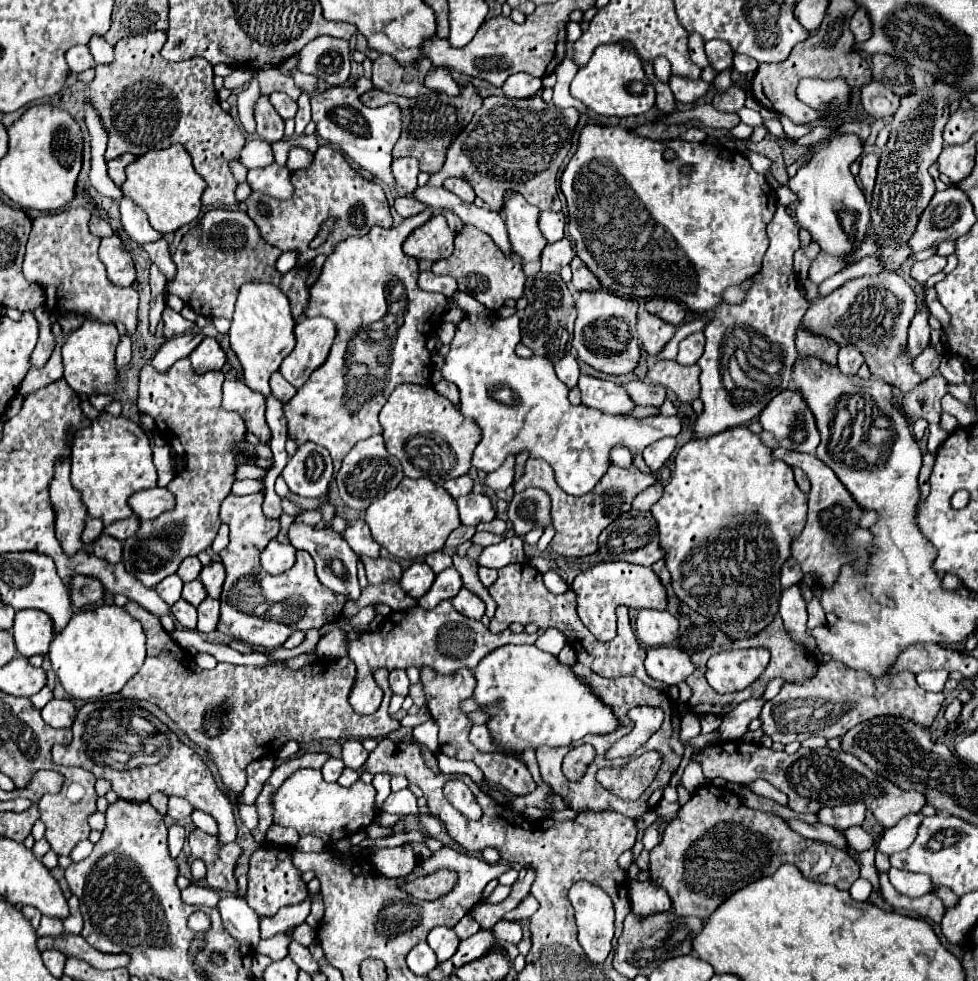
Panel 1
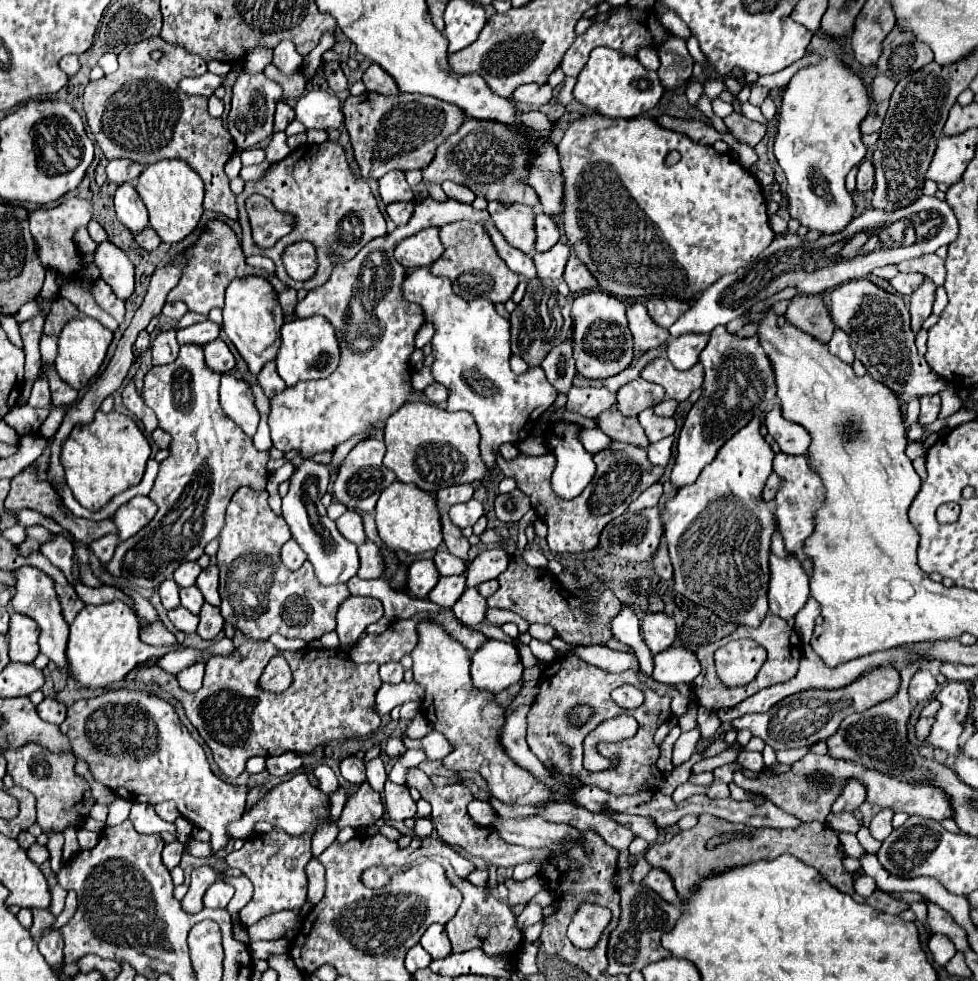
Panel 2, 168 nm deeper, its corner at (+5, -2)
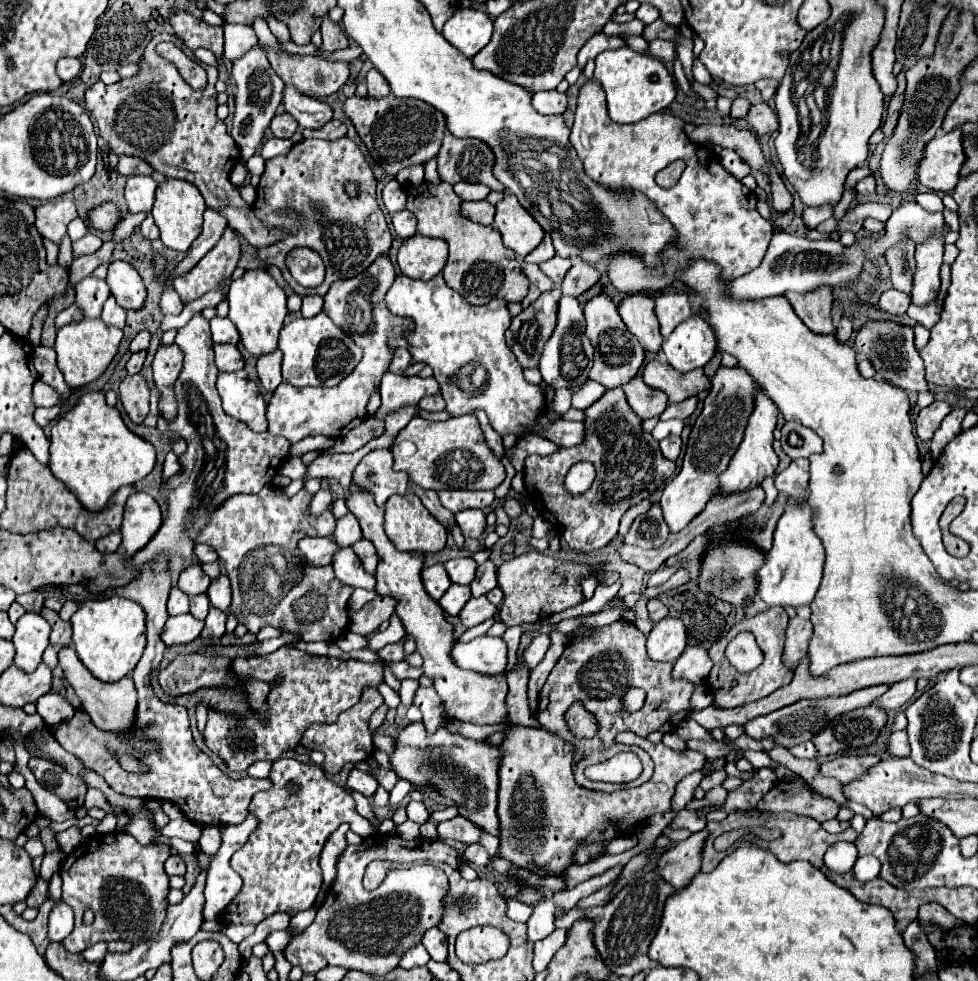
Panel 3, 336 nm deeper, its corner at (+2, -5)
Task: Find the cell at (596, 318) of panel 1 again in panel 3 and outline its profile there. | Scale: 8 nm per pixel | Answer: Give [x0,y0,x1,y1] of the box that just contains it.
[583,294,645,388]

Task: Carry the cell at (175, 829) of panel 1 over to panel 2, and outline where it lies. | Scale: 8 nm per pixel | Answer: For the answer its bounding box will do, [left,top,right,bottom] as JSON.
[162,841,184,869]

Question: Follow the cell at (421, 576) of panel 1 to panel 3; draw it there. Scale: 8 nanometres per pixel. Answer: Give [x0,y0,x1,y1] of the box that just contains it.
[421,564,451,600]

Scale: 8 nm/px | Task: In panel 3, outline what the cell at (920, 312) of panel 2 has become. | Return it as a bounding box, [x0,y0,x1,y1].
[913,234,943,306]

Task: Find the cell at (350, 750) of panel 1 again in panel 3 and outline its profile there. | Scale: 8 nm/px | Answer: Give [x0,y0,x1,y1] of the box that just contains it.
[347,768,379,798]

